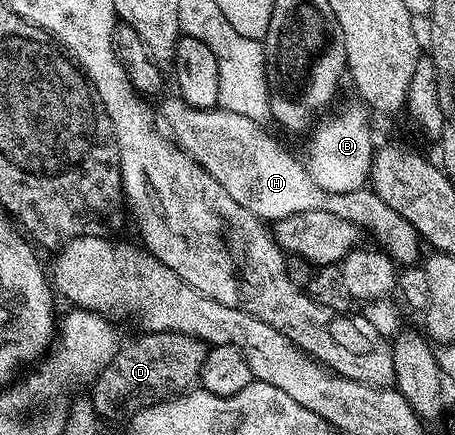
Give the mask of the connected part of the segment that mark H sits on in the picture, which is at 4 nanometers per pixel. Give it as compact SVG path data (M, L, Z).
M180 99L163 102L161 117L175 144L191 155L195 163L203 166L207 175L211 175L211 179L215 179L215 183L219 183L219 187L239 203L239 207L251 211L251 215L266 223L276 223L287 219L287 215L299 215L299 211L326 209L341 219L347 219L358 229L369 229L375 238L380 239L382 248L396 264L408 267L418 262L419 238L411 223L384 204L372 188L343 193L323 191L323 187L311 179L306 162L296 161L275 138L269 137L262 122L220 107L196 109Z

